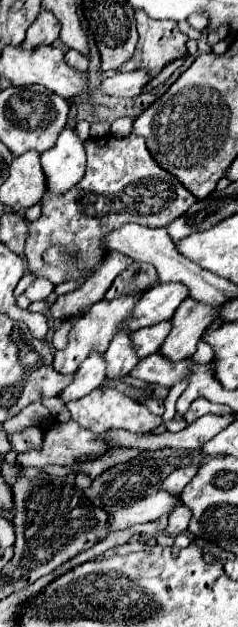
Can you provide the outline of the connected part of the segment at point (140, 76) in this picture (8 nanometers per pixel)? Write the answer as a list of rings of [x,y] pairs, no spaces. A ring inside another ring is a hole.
[[[130,71],[130,73],[116,73],[106,77],[100,83],[100,91],[104,95],[116,95],[116,97],[136,97],[140,95],[142,87],[148,83],[146,71]]]

